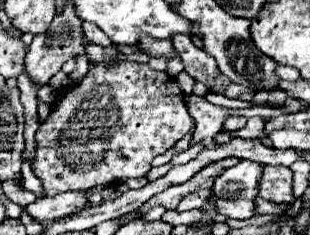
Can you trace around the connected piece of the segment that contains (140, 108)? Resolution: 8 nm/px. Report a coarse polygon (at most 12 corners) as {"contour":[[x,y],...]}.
{"contour":[[91,65],[39,125],[49,197],[145,177],[193,117],[167,73]]}

